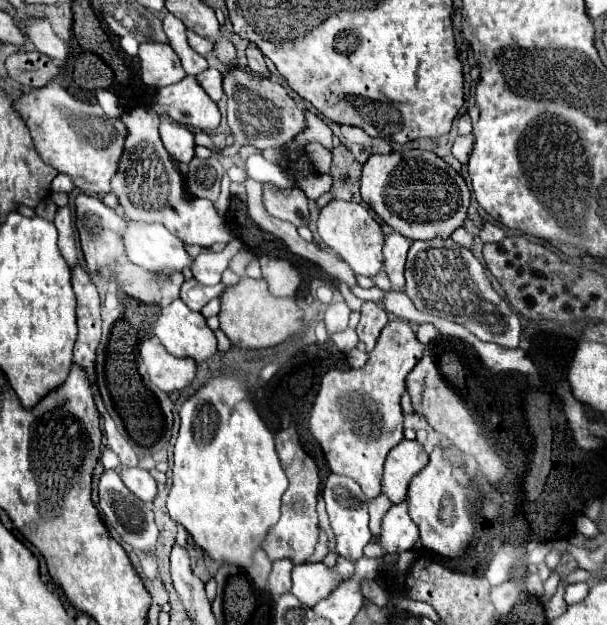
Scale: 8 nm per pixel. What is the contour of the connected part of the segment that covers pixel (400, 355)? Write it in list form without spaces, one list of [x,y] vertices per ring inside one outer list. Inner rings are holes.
[[[405,320],[389,322],[369,360],[359,370],[331,370],[323,376],[319,394],[309,414],[309,432],[317,440],[335,474],[351,476],[367,498],[381,494],[385,456],[403,440],[403,412],[399,398],[405,390],[405,376],[421,360],[423,344]]]

